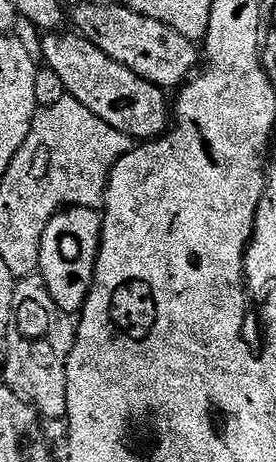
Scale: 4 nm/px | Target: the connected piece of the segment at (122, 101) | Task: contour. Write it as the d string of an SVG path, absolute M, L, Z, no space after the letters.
M46 34L41 37L43 39L42 56L46 59L47 66L54 71L53 79L70 85L70 90L74 92L76 100L79 100L84 106L88 106L88 110L92 110L92 114L96 114L96 118L108 122L108 126L120 130L125 136L138 142L153 140L163 135L171 127L172 104L171 101L166 101L167 93L163 89L140 78L135 72L128 70L128 66L120 66L120 62L108 58L108 54L104 54L95 44L84 39L81 34L58 35L62 34Z

